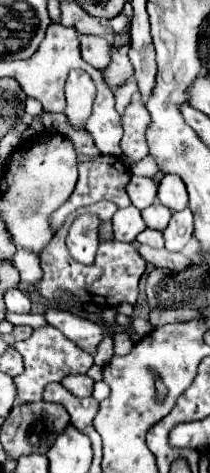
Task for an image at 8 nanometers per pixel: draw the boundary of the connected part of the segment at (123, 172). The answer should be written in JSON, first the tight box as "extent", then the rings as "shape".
{"extent":[51,155,131,231],"shape":[[[99,155],[91,161],[85,161],[85,163],[79,163],[79,181],[77,181],[77,187],[73,191],[73,195],[67,199],[65,205],[61,205],[53,215],[51,215],[51,223],[53,223],[53,231],[57,231],[63,221],[67,219],[69,213],[73,213],[75,209],[79,207],[85,207],[85,205],[93,205],[101,199],[107,199],[107,201],[113,201],[117,207],[129,207],[131,201],[129,201],[129,195],[125,191],[127,183],[131,179],[131,171],[129,167],[121,161],[121,157],[113,157],[113,155]]]}

